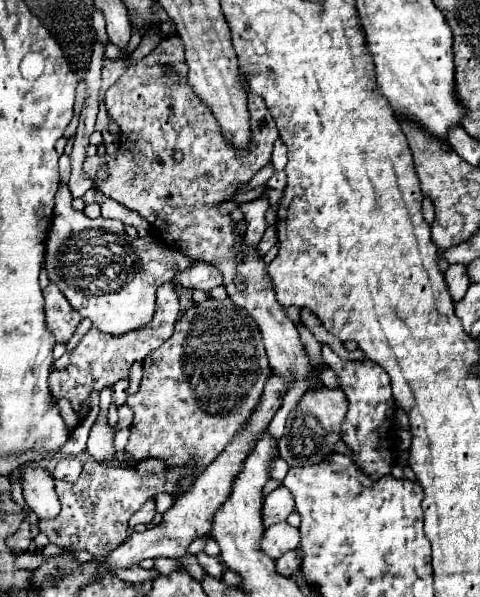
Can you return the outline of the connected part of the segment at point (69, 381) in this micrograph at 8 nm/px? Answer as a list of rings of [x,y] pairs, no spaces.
[[[163,283],[157,291],[155,317],[149,323],[149,327],[145,327],[145,331],[137,331],[133,335],[121,335],[121,339],[117,339],[113,335],[101,335],[101,331],[91,329],[81,339],[81,343],[73,349],[67,371],[55,371],[55,369],[51,371],[49,385],[51,385],[53,397],[55,399],[67,397],[71,401],[73,409],[77,411],[81,403],[89,403],[89,393],[93,389],[101,391],[103,387],[111,387],[115,381],[125,379],[135,361],[143,361],[145,355],[149,355],[151,351],[161,347],[171,337],[173,325],[177,321],[177,313],[179,313],[179,297],[175,293],[175,287],[173,287],[173,283]]]

